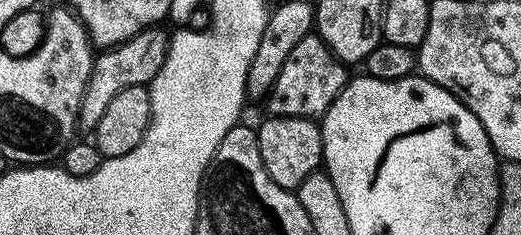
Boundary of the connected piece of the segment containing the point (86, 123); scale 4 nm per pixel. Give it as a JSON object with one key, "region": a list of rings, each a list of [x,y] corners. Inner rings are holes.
{"region":[[[163,28],[146,30],[141,32],[141,36],[135,36],[133,40],[129,40],[125,44],[114,46],[112,50],[102,51],[96,57],[95,67],[89,84],[85,88],[85,96],[79,113],[80,131],[94,132],[101,124],[109,104],[113,104],[113,100],[117,100],[117,96],[121,92],[125,92],[125,88],[150,87],[161,72],[167,59],[167,53],[171,51],[172,35],[166,34],[165,31],[166,29]]]}

